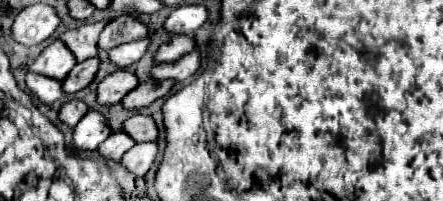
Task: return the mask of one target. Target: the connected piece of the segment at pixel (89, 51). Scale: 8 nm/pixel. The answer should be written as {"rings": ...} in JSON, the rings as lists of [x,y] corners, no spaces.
{"rings":[[[105,22],[95,24],[83,24],[75,30],[67,30],[59,36],[59,40],[73,52],[77,62],[83,62],[87,58],[97,56],[97,40],[101,30],[105,28]]]}

